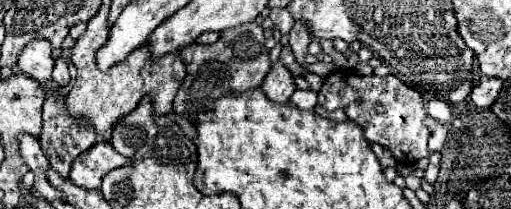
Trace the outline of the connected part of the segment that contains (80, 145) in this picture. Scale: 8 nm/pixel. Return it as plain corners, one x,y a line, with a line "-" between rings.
50,91
46,103
44,103
44,127
42,127
42,133
40,133
40,145
44,149
44,155
48,157
50,161
50,167
62,175
62,177
68,177
70,169
72,169
72,161
82,155
84,151
88,151
94,143
96,143
96,133
92,131
92,127
80,127
66,111
66,105
64,105
64,99
56,95
56,91

